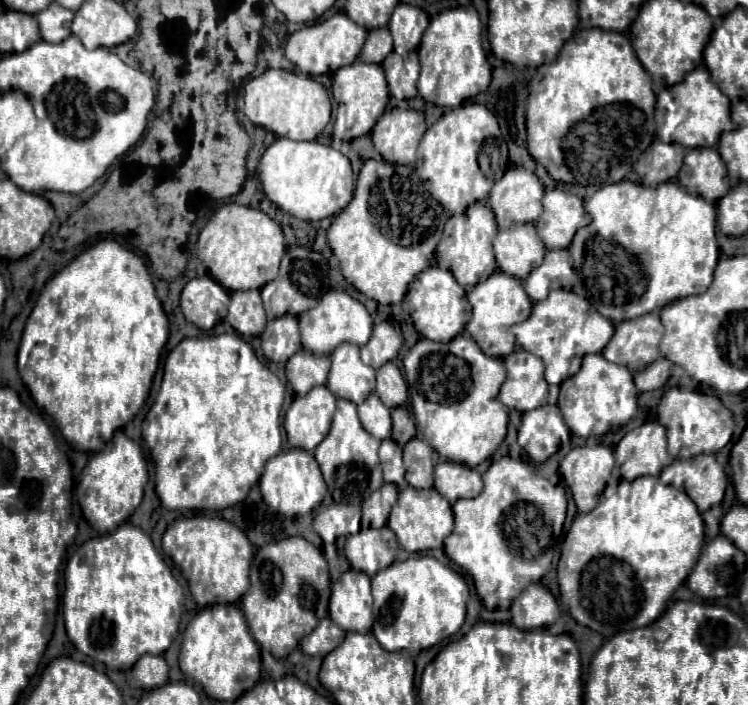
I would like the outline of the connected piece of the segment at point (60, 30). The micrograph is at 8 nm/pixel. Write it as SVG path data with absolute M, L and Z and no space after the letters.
M52 2L46 10L38 12L36 14L36 20L40 24L40 36L42 36L42 40L52 42L52 44L58 44L64 38L68 38L72 34L70 32L72 18L74 18L74 12L62 8L56 2Z

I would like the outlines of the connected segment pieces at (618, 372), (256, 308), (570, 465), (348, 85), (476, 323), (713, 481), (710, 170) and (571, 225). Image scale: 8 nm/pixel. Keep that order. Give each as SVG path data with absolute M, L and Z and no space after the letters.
M588 354L578 374L560 384L558 408L572 435L600 436L614 426L624 426L638 414L638 390L626 366L608 362L602 354Z
M260 290L232 292L228 322L242 336L260 336L266 326L266 312L262 306Z
M604 444L574 448L560 462L560 474L570 488L580 514L590 512L596 506L612 468L614 452Z
M356 60L354 64L336 70L332 78L332 96L334 96L334 102L338 104L334 134L342 140L354 140L358 136L370 134L372 126L376 124L376 118L384 112L388 104L388 86L386 86L382 66Z
M498 270L496 274L492 274L492 278L470 288L468 302L472 304L472 318L466 324L466 332L470 332L470 336L478 342L484 354L496 356L496 358L508 356L514 350L514 342L516 342L514 334L508 334L510 326L524 322L532 310L532 302L524 292L520 280Z
M700 454L692 460L676 460L660 474L660 482L674 484L696 502L704 512L722 502L726 490L724 468L712 454Z
M692 148L678 174L678 182L704 200L716 202L728 192L728 172L716 148Z
M560 188L546 192L542 204L544 212L538 218L536 228L548 250L568 248L576 230L592 222L584 210L584 200Z

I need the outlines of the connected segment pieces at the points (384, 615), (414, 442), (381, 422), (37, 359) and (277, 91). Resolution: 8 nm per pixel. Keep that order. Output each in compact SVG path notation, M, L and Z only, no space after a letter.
M434 556L408 558L404 562L394 562L392 566L380 570L372 578L372 596L374 596L374 628L372 634L388 652L396 650L426 650L444 638L460 630L466 616L468 602L468 584L460 572L450 566L444 566Z
M412 438L404 446L406 482L412 488L432 488L432 448L426 440Z
M374 392L362 404L358 404L358 414L364 430L368 430L376 440L384 440L390 436L392 430L390 408L384 406Z
M100 240L42 288L22 332L18 374L34 402L58 424L64 438L80 452L98 452L114 430L128 424L148 398L154 372L170 338L170 320L156 298L146 264L114 240Z
M268 68L262 76L246 84L244 114L256 126L290 140L314 140L330 122L330 98L322 84L308 76L296 76L288 70Z

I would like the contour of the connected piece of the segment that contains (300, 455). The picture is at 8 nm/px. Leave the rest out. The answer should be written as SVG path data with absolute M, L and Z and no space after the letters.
M292 448L266 462L264 474L260 478L260 492L262 492L264 502L278 514L304 516L320 506L326 494L326 486L324 486L324 478L320 474L314 454L300 448Z

